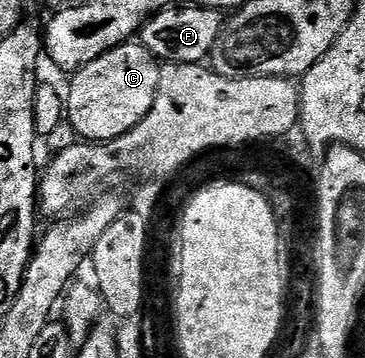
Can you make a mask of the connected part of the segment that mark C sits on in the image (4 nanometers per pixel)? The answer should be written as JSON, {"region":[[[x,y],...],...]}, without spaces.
{"region":[[[141,43],[117,45],[112,51],[100,55],[100,59],[92,59],[83,69],[77,70],[70,81],[70,94],[65,94],[66,117],[70,126],[83,142],[111,141],[136,127],[148,115],[152,103],[156,99],[158,86],[159,62],[153,53],[148,52]]]}

